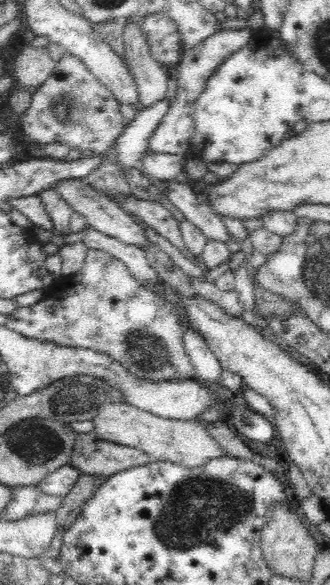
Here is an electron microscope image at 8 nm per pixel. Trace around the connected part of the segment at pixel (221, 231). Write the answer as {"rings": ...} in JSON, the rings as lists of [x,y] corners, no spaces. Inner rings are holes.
{"rings":[[[163,181],[163,184],[166,190],[165,198],[183,213],[185,219],[202,230],[208,240],[226,244],[233,238],[225,229],[221,221],[222,216],[213,211],[209,202],[197,198],[190,182]]]}

